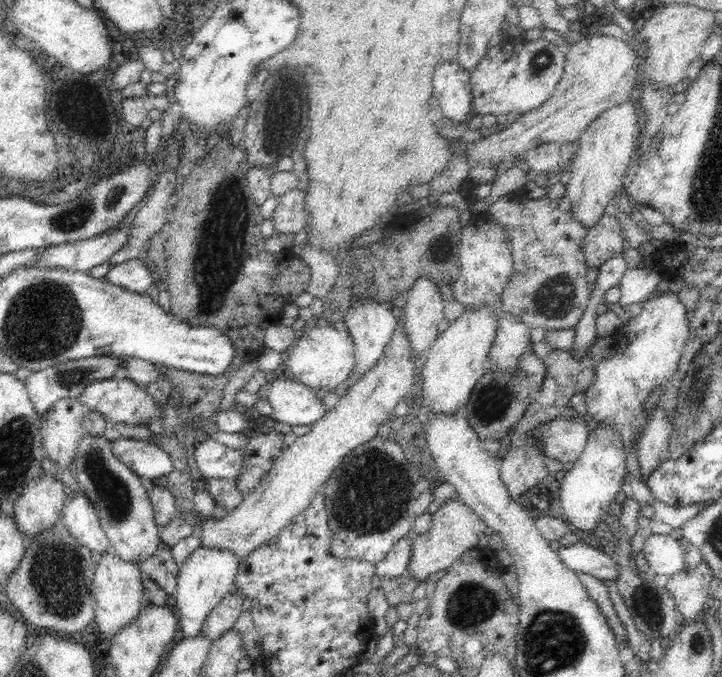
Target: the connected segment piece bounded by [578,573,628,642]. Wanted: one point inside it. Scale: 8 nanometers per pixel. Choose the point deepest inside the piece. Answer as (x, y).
(599, 594)

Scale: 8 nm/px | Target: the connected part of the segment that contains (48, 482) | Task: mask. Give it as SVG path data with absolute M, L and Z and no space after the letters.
M42 472L32 478L14 502L14 519L18 530L30 541L50 530L63 518L67 496L64 485L55 475Z

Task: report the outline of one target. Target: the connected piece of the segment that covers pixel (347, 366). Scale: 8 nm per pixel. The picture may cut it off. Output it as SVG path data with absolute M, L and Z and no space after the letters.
M324 322L311 323L299 333L295 344L285 355L285 361L294 374L293 379L311 389L339 390L355 368L355 350L353 338L343 327Z

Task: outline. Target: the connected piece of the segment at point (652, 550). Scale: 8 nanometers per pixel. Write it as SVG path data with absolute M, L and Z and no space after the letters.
M652 533L643 547L650 575L662 580L685 569L685 551L670 535Z

